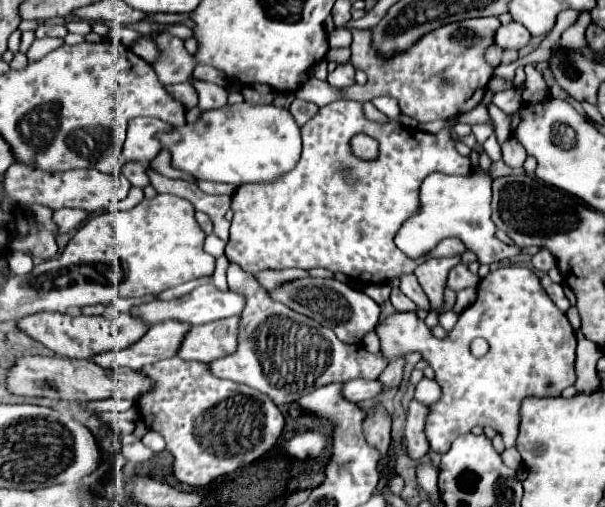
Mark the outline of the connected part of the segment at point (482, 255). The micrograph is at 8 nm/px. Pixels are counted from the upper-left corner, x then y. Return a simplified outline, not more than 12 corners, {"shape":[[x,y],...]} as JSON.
{"shape":[[433,172],[395,244],[419,258],[459,238],[479,264],[521,252],[495,236],[491,176]]}

